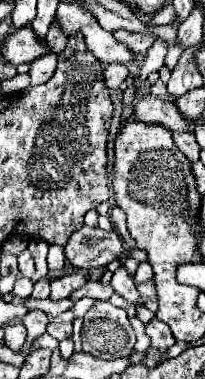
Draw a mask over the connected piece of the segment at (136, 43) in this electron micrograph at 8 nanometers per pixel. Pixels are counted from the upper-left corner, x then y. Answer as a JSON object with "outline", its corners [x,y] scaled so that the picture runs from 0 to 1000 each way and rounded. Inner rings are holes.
{"outline":[[[561,82],[551,87],[561,103],[620,113],[620,124],[639,124],[639,135],[659,135],[668,145],[707,145],[707,135],[756,113],[756,92],[668,92],[639,82]]]}

